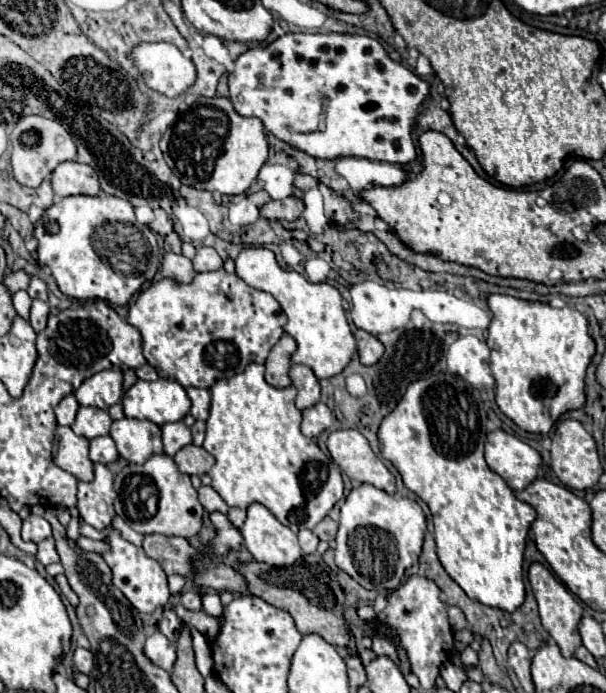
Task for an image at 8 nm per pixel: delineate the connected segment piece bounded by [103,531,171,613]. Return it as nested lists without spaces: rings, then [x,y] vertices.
[[[111,531],[107,539],[111,543],[111,549],[103,555],[103,559],[113,571],[113,585],[131,601],[131,605],[141,613],[153,613],[155,609],[167,605],[171,593],[167,587],[167,575],[159,563],[155,563],[155,559],[149,559],[141,547],[125,541],[119,531]]]

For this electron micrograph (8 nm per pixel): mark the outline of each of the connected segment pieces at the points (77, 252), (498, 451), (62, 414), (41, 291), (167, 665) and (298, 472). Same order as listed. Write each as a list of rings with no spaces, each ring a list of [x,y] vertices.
[[[71,195],[71,197],[63,197],[59,203],[55,203],[51,209],[45,211],[45,215],[41,217],[41,221],[35,223],[35,239],[39,241],[39,249],[37,249],[37,261],[41,265],[47,265],[51,269],[51,275],[55,277],[61,293],[73,297],[73,299],[103,299],[107,301],[109,305],[127,305],[129,299],[143,287],[145,281],[151,281],[159,269],[159,247],[157,247],[157,239],[155,239],[155,233],[147,227],[147,225],[141,225],[137,219],[135,219],[135,213],[133,213],[133,205],[127,203],[125,199],[119,199],[119,197],[91,197],[91,195]]]
[[[501,429],[487,435],[485,459],[487,465],[499,473],[513,491],[529,487],[541,465],[541,455],[533,447]]]
[[[67,395],[59,401],[59,405],[55,407],[55,415],[57,415],[57,423],[59,425],[73,425],[75,415],[77,415],[79,403],[75,399],[75,395]]]
[[[31,277],[31,283],[29,283],[27,293],[29,293],[29,297],[31,297],[31,299],[47,301],[47,285],[45,285],[39,277]]]
[[[151,631],[151,635],[147,637],[147,643],[145,643],[145,657],[153,665],[171,673],[175,659],[177,659],[177,649],[167,637],[159,635],[159,631]]]
[[[251,363],[243,373],[231,379],[219,379],[211,387],[213,401],[203,447],[215,457],[215,465],[209,471],[213,489],[229,507],[247,509],[251,503],[261,503],[293,531],[299,531],[299,527],[313,529],[343,497],[341,471],[339,465],[333,465],[333,461],[317,447],[313,439],[301,433],[301,411],[295,407],[295,387],[271,387],[263,379],[263,373],[263,365]]]

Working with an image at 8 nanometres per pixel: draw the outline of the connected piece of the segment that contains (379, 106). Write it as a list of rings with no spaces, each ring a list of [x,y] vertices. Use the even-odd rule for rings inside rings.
[[[285,33],[281,37],[277,37],[275,41],[267,43],[267,45],[257,45],[257,47],[249,47],[245,53],[241,53],[235,61],[235,69],[229,73],[229,93],[231,93],[231,101],[235,105],[235,111],[243,117],[261,117],[265,131],[273,133],[277,139],[289,143],[291,147],[305,151],[307,155],[315,157],[315,159],[337,159],[337,157],[345,157],[345,143],[347,143],[347,151],[351,151],[351,157],[365,157],[371,161],[389,161],[389,163],[397,163],[397,165],[407,165],[411,161],[417,159],[417,151],[413,147],[413,129],[417,125],[417,115],[421,111],[421,107],[425,105],[425,101],[429,99],[431,93],[431,85],[427,81],[423,81],[421,77],[417,77],[411,69],[403,67],[399,61],[393,61],[387,51],[381,47],[381,43],[373,37],[367,35],[349,35],[349,33]],[[323,131],[331,131],[333,135],[337,135],[339,139],[345,139],[345,143],[331,143],[331,139],[327,139],[327,135],[323,135]]]

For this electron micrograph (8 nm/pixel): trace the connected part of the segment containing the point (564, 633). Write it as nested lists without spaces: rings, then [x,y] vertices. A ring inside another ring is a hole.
[[[531,563],[527,577],[529,577],[529,583],[533,587],[533,595],[537,599],[537,605],[539,605],[539,617],[541,617],[543,629],[555,639],[563,657],[573,657],[575,647],[581,645],[581,637],[577,631],[577,623],[581,619],[581,605],[573,599],[569,589],[545,565]]]

